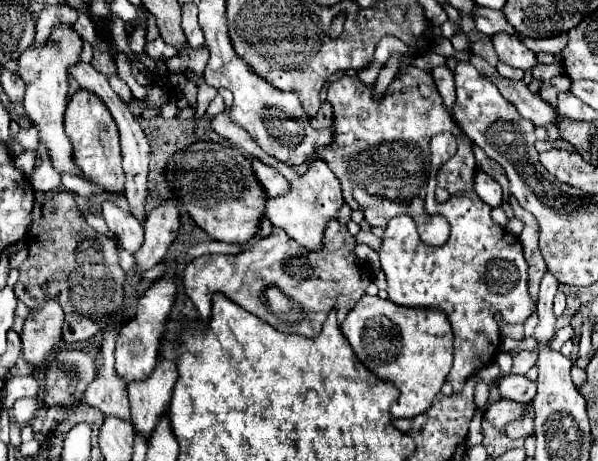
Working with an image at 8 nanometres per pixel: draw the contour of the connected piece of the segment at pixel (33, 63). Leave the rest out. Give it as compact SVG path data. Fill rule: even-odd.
M61 25L49 35L45 47L41 47L41 49L29 47L19 57L17 73L27 85L27 93L25 93L25 101L23 101L25 113L33 121L33 125L37 127L39 141L49 153L51 165L59 173L69 173L69 175L83 177L79 167L75 165L75 159L73 159L71 141L63 131L63 113L65 113L67 89L69 89L69 85L67 85L67 79L69 79L67 77L67 69L79 61L79 55L81 55L81 37L69 25ZM53 43L57 43L57 47L53 47Z

